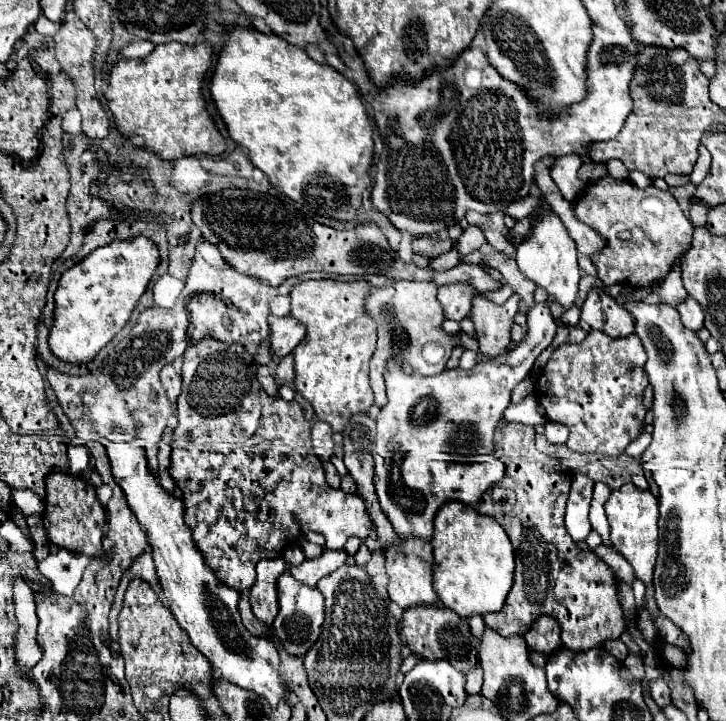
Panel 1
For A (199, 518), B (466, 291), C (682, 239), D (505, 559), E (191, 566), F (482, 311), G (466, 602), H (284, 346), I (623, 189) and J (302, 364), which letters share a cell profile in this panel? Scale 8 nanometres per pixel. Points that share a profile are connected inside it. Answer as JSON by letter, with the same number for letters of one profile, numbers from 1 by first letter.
{"A":1,"B":2,"C":3,"D":4,"E":5,"F":6,"G":4,"H":7,"I":3,"J":8}

